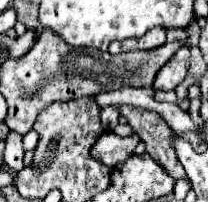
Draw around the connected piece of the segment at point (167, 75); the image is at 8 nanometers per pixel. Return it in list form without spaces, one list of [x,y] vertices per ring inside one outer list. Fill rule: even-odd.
[[[182,45],[174,57],[160,69],[160,73],[156,75],[156,81],[154,81],[154,87],[156,89],[164,89],[164,91],[170,91],[174,89],[178,83],[184,81],[186,73],[188,73],[188,61],[190,61],[190,47],[188,45]]]

